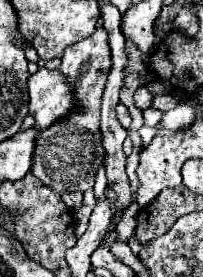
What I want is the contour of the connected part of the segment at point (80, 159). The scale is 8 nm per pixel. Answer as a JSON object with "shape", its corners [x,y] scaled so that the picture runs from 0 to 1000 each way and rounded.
{"shape":[[[483,101],[453,130],[414,137],[404,152],[335,166],[286,253],[305,260],[305,274],[325,274],[325,296],[365,347],[365,383],[315,426],[276,433],[256,455],[187,477],[148,621],[276,700],[424,693],[463,679],[473,614],[512,599],[512,527],[493,477],[493,354],[542,253],[532,123],[512,123],[512,108]]]}

